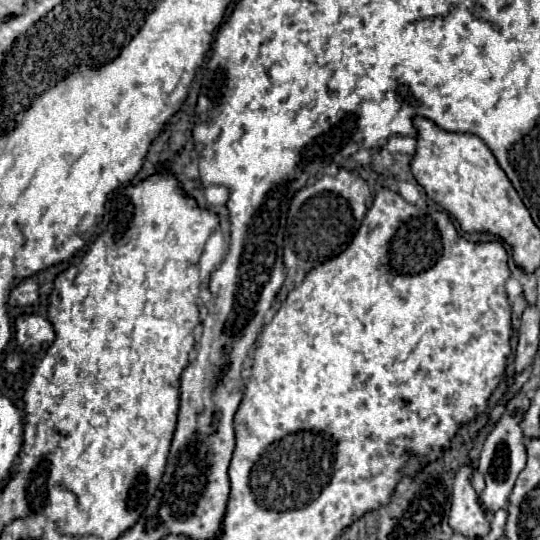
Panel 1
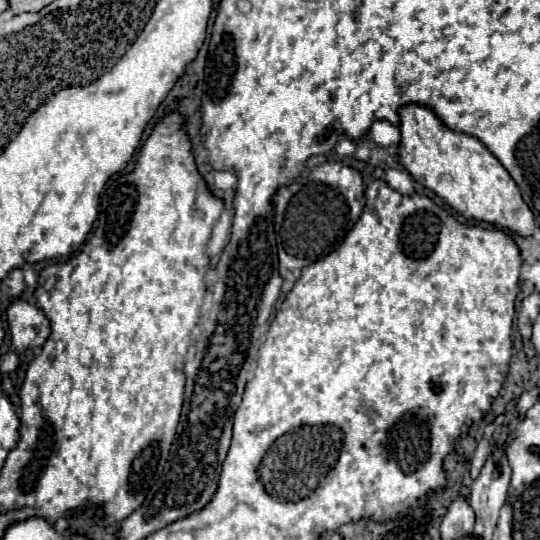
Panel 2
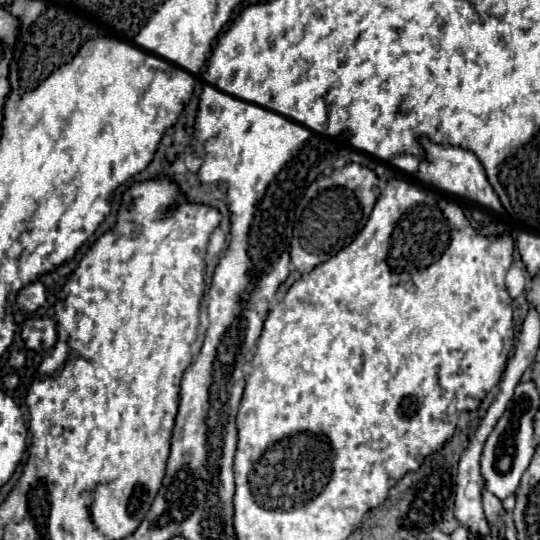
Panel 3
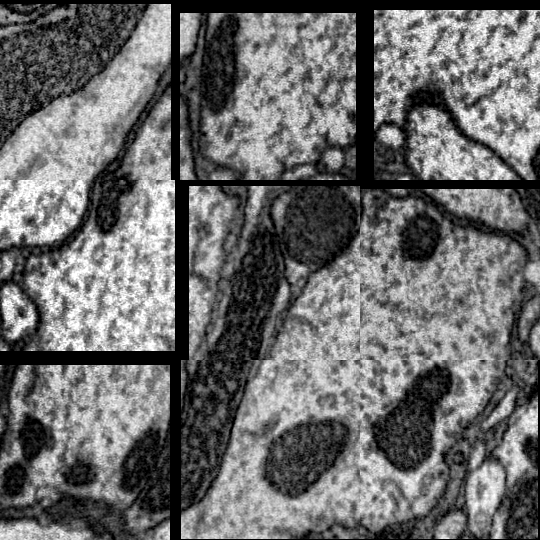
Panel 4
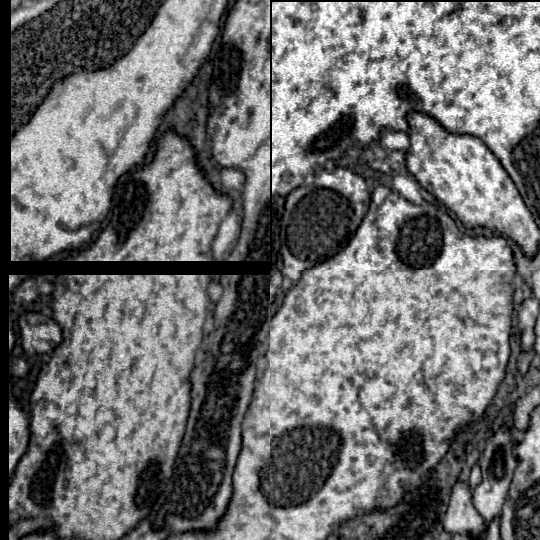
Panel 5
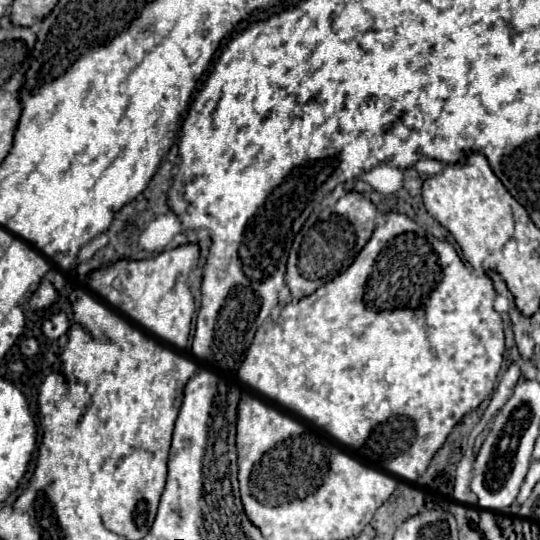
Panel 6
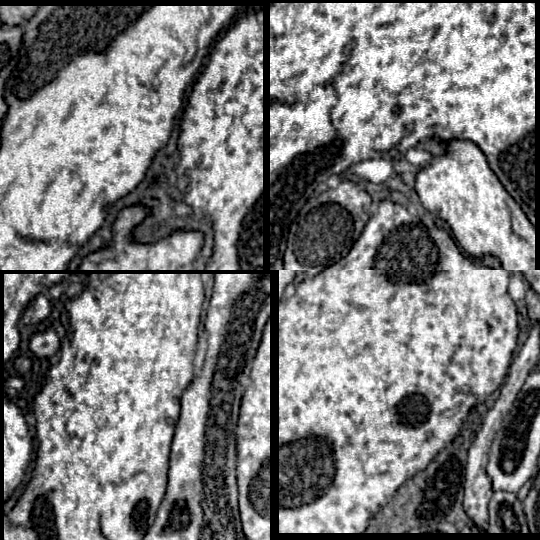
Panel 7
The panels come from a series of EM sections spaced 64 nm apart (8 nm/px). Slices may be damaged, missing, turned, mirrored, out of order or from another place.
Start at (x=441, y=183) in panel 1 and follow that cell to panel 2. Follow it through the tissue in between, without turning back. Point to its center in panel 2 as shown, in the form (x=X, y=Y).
(x=458, y=167)

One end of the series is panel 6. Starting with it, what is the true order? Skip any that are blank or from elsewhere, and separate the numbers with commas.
6, 7, 3, 1, 5, 2, 4

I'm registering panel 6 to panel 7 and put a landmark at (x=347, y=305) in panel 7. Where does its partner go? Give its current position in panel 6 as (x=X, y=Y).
(x=329, y=330)

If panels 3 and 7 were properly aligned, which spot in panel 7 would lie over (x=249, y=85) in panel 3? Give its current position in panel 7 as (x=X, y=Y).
(x=246, y=81)

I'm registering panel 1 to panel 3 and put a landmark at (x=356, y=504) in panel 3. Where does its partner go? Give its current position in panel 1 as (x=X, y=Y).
(x=354, y=508)

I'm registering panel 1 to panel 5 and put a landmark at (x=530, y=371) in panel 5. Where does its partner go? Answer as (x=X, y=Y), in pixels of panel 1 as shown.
(x=531, y=372)

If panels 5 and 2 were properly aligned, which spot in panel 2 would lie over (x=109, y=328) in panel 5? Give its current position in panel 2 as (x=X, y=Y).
(x=101, y=324)

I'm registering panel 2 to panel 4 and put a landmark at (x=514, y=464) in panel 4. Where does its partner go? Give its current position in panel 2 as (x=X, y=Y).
(x=517, y=466)

